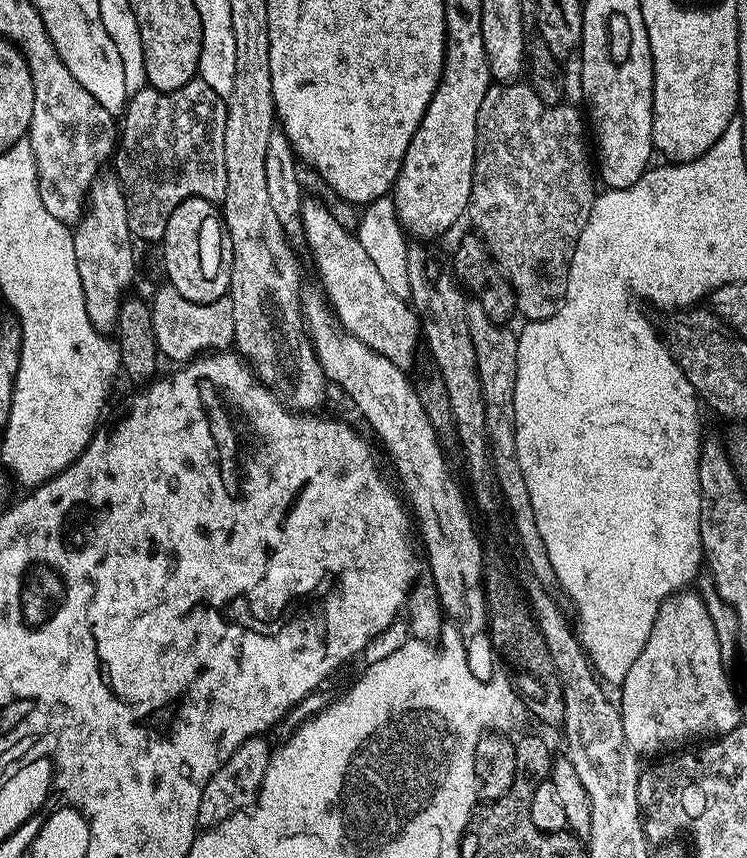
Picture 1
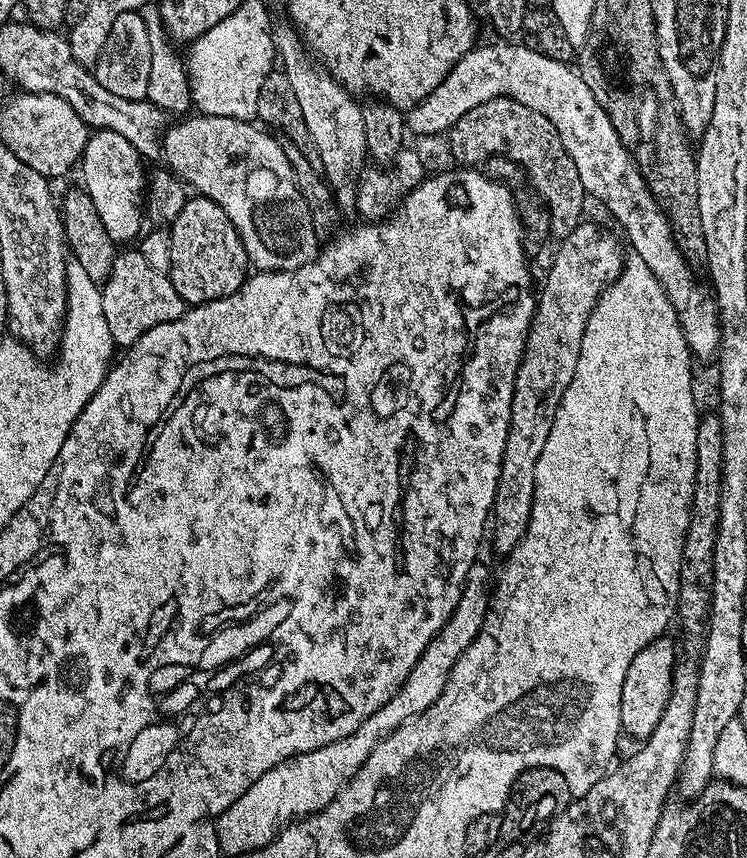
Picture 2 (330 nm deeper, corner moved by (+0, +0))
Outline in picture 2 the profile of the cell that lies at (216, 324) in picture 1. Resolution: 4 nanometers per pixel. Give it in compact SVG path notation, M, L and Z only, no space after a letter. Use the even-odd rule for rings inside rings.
M117 251L114 266L102 285L101 296L113 342L121 349L131 348L142 334L146 334L146 330L177 320L186 311L185 302L178 290L174 290L171 279L161 272L140 252Z

